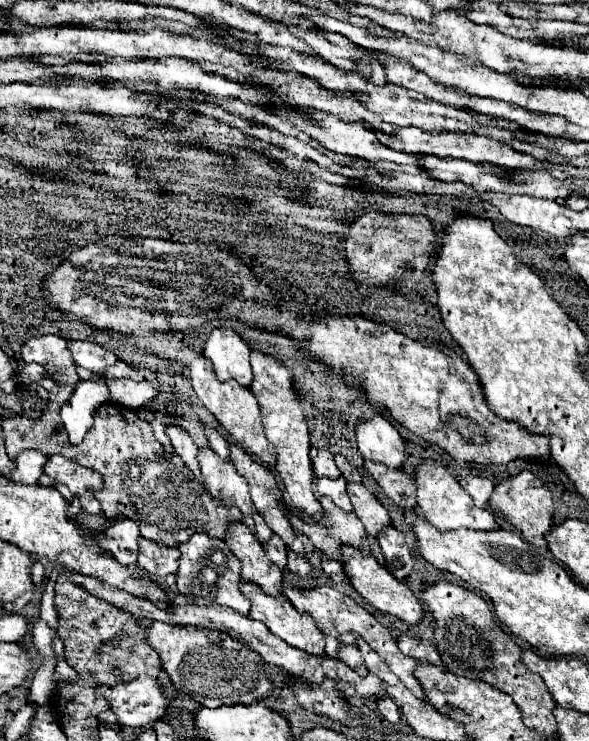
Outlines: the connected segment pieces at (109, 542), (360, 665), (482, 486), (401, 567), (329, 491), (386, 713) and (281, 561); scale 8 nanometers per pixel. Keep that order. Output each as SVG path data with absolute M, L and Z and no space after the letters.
M116 520L104 534L96 534L102 540L102 546L112 550L122 564L136 564L138 560L138 540L142 538L138 524L132 520Z
M340 646L338 650L338 658L348 664L352 670L356 670L360 676L366 676L368 674L368 668L360 656L360 650L356 646Z
M468 476L468 478L460 480L460 486L474 498L474 504L480 506L480 508L484 508L488 504L488 500L490 500L490 496L494 492L494 484L488 478Z
M388 528L386 534L378 536L378 542L380 542L380 548L388 560L388 564L392 566L386 566L398 580L404 580L412 568L414 568L414 562L412 562L412 552L404 540L404 534L398 532L396 528Z
M340 476L338 480L328 480L328 478L318 478L316 480L316 490L318 494L324 494L324 496L330 496L332 502L342 508L344 512L352 512L352 502L350 502L350 496L346 492L346 478Z
M388 696L378 700L378 710L380 710L380 714L382 714L388 722L392 722L392 724L396 724L396 722L400 720L400 710L398 710L396 702L390 700Z
M272 536L272 540L268 544L264 544L264 550L266 550L266 556L270 556L270 560L274 560L274 564L278 568L286 568L286 544L278 538L278 536Z

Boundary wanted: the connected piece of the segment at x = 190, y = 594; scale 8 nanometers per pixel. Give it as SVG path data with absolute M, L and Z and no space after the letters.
M194 534L188 542L182 542L178 550L182 552L182 556L180 556L180 568L176 574L176 582L178 582L180 594L186 598L188 604L196 604L196 606L220 604L220 606L234 608L242 616L248 616L250 602L242 596L238 588L242 564L222 540L214 540L206 534Z

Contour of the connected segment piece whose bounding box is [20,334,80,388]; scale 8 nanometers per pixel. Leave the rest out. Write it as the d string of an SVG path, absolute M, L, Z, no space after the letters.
M46 334L38 338L30 338L22 344L22 360L26 364L40 364L52 376L54 382L76 388L80 384L80 376L76 374L76 366L72 360L72 352L64 338Z

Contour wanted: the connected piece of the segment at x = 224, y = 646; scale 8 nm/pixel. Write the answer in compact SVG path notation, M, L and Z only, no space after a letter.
M154 622L148 628L148 644L158 652L162 670L170 676L176 690L188 694L202 706L218 708L222 704L252 704L270 696L274 690L274 684L264 672L262 656L224 632Z

